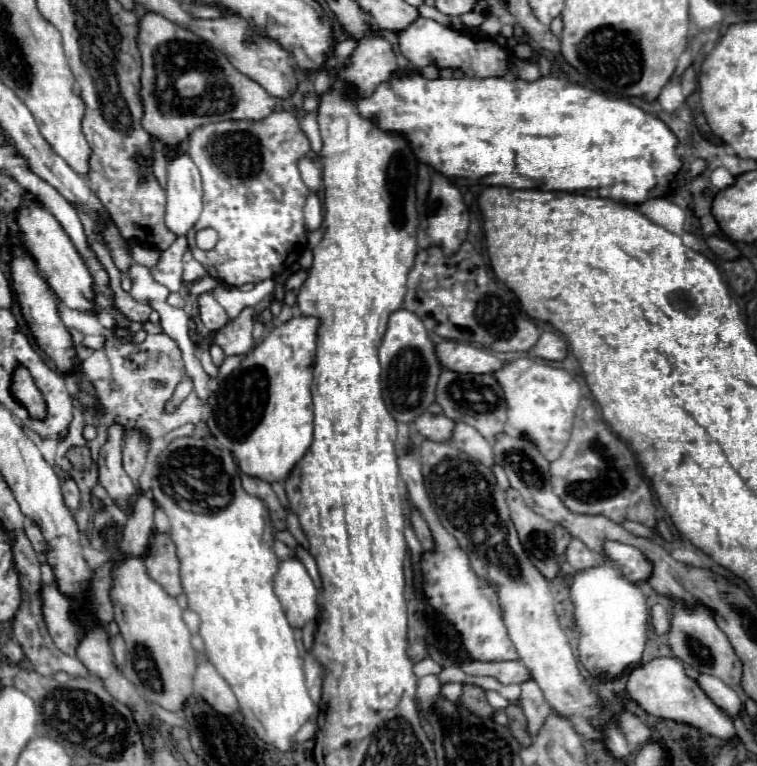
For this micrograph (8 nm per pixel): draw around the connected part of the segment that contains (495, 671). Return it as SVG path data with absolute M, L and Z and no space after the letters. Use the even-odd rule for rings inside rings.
M465 661L461 669L469 675L489 675L499 683L523 683L529 677L529 671L521 661L499 661L499 663L483 663L483 661Z

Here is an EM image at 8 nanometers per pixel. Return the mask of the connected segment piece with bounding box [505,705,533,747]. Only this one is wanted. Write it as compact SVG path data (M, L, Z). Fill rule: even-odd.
M507 705L505 713L509 717L509 729L515 735L515 739L519 741L519 745L521 747L529 747L531 741L533 741L533 737L527 731L527 717L523 715L521 705Z

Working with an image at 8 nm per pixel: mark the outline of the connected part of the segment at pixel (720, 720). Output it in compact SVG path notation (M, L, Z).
M661 657L653 659L643 667L637 667L629 673L627 691L631 699L645 709L653 717L665 717L679 723L687 723L695 729L699 729L703 735L713 735L719 739L731 739L735 735L735 727L727 715L703 693L699 683L685 675L683 663L675 657Z

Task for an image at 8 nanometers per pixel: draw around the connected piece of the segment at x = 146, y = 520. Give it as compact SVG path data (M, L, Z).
M139 495L133 507L133 513L123 529L121 551L127 555L145 555L147 553L147 537L153 529L153 513L155 507L151 499Z

